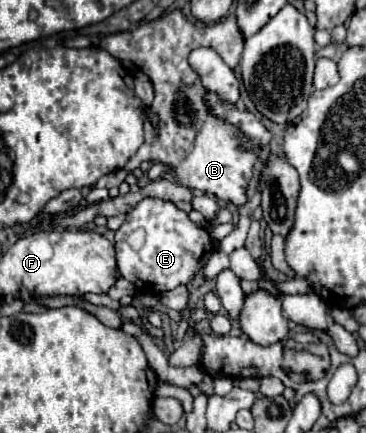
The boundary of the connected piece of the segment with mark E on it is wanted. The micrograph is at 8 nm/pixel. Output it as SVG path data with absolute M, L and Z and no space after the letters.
M158 198L142 200L132 212L128 212L124 224L116 232L116 260L122 272L122 278L132 282L140 294L162 294L180 284L188 284L194 274L202 270L202 256L206 248L214 248L212 238L206 228L194 224L186 212L178 210L172 202L164 202Z

